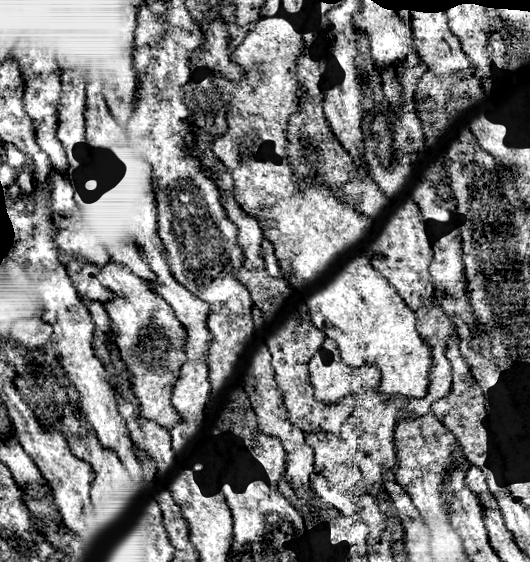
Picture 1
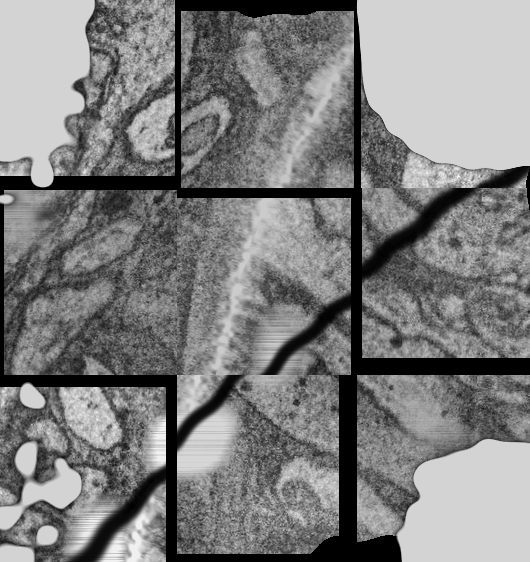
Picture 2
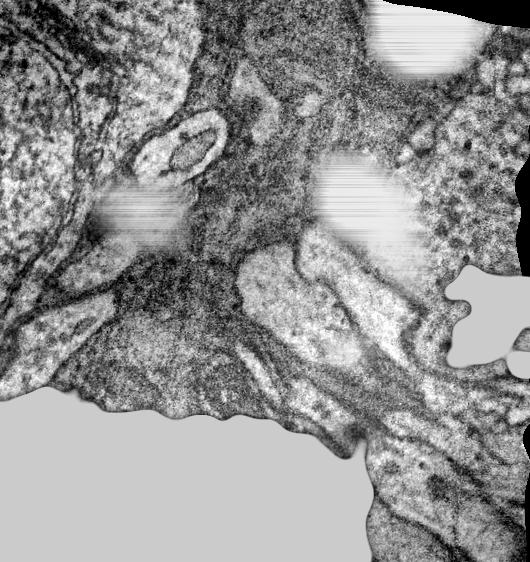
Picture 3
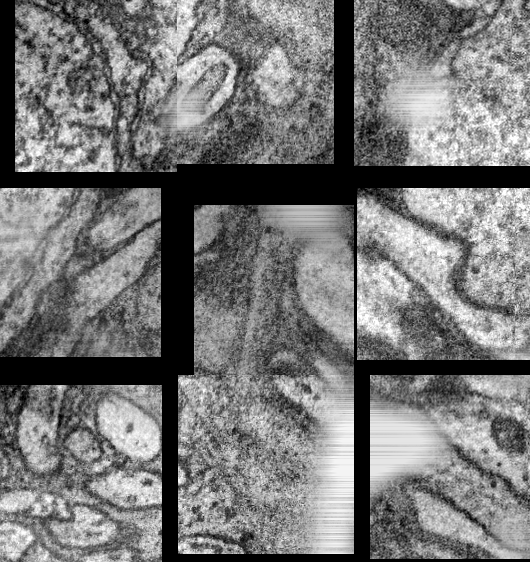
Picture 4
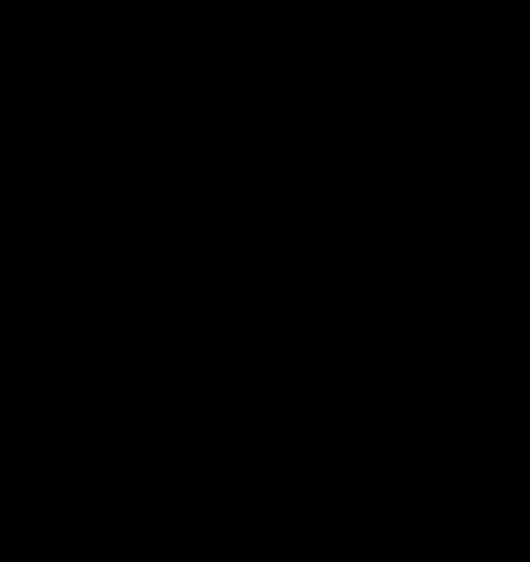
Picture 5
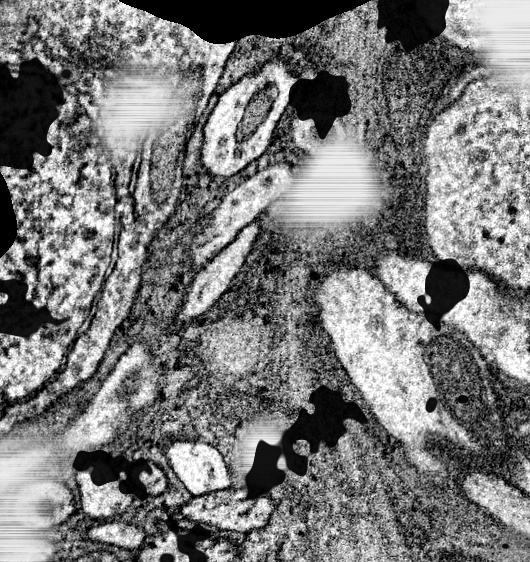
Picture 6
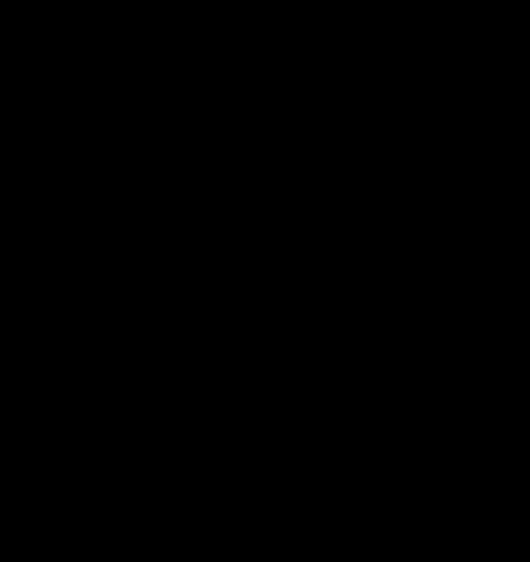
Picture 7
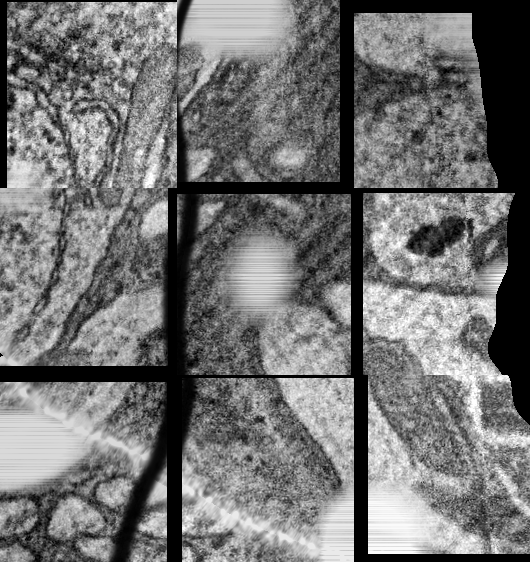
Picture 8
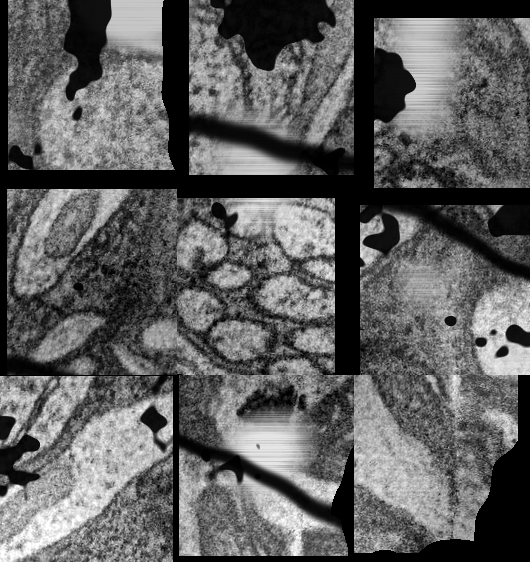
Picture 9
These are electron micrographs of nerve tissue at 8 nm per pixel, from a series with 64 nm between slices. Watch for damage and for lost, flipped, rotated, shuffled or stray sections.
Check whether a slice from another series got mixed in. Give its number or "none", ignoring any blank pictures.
1

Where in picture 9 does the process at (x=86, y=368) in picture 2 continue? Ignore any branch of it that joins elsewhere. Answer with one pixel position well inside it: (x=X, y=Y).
(x=304, y=233)

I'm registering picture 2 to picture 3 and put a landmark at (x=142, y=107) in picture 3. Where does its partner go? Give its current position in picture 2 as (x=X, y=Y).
(x=145, y=63)

